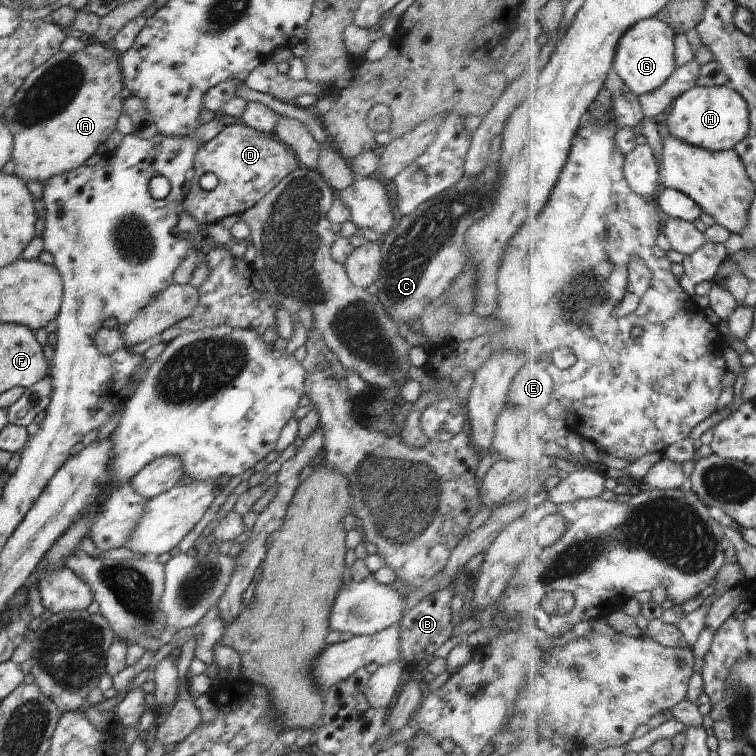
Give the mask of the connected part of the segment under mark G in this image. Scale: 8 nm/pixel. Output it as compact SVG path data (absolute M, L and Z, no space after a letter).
M654 17L639 22L620 41L615 69L639 97L663 87L675 75L679 68L676 58L676 36L677 32L670 23Z

